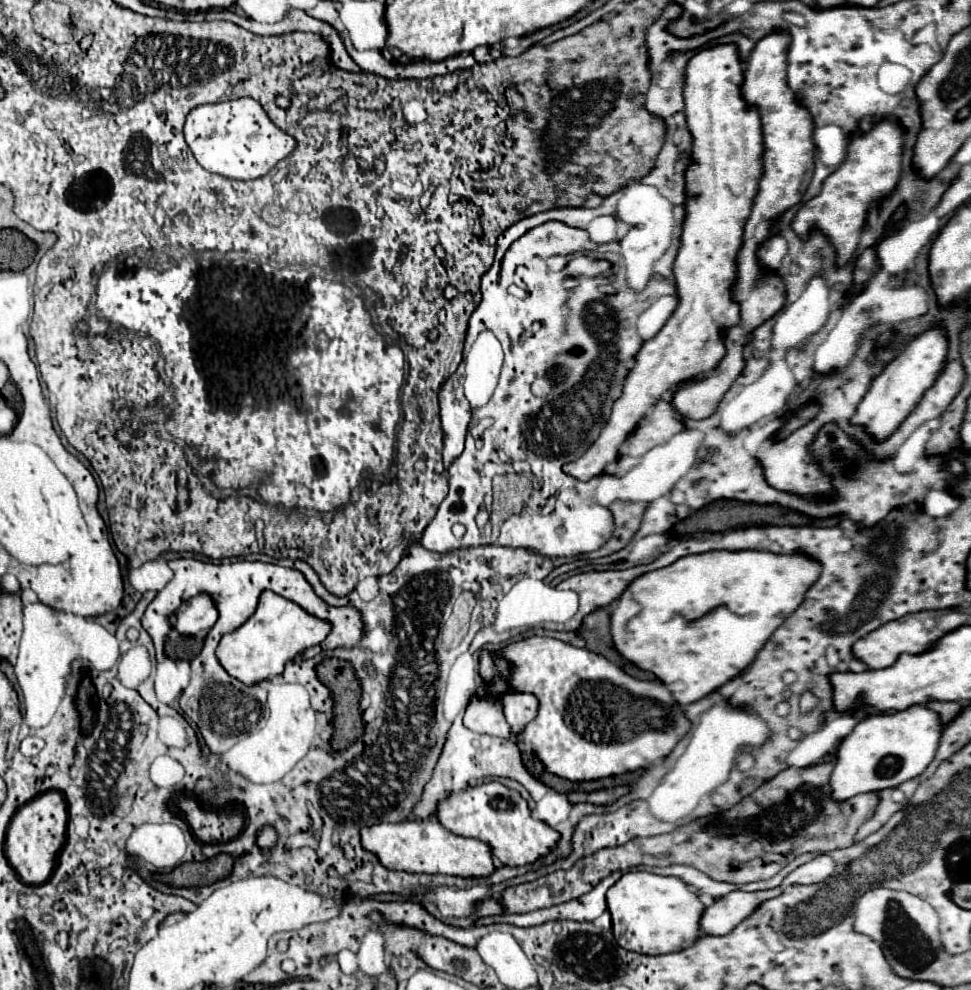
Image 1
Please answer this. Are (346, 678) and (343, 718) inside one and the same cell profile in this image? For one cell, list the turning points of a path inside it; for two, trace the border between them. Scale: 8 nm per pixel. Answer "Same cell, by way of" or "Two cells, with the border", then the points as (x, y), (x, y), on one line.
Same cell, by way of (345, 699)

